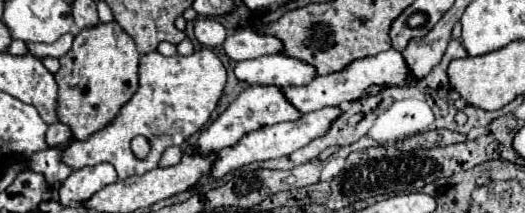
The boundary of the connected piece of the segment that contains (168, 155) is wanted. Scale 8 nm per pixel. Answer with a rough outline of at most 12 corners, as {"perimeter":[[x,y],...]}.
{"perimeter":[[180,146],[168,147],[162,154],[160,166],[168,168],[182,158]]}

